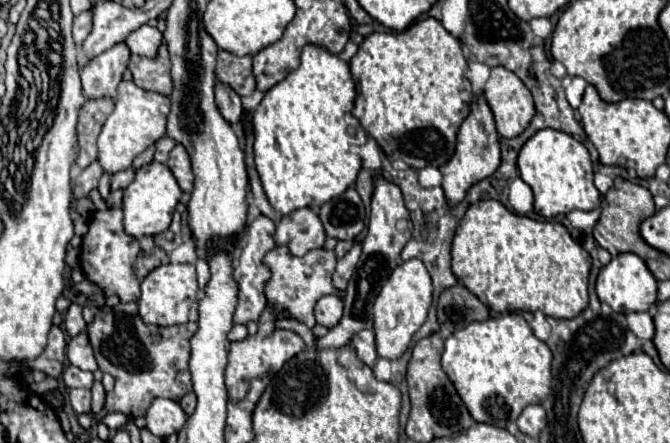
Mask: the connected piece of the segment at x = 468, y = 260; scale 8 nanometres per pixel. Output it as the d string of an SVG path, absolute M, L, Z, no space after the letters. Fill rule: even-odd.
M495 199L473 203L467 209L455 231L451 255L453 273L457 275L457 279L493 311L543 311L547 317L573 319L589 305L587 285L591 255L569 235L567 227L561 223L535 221L525 215L511 213L503 203Z

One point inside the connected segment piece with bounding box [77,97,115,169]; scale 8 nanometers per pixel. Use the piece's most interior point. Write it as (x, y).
(91, 116)

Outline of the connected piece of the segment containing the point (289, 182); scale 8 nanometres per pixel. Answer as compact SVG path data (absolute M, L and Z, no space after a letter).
M305 45L301 65L291 71L283 81L271 87L257 111L253 113L255 133L255 165L267 193L269 203L283 215L301 207L321 207L329 199L341 195L361 171L359 147L365 145L367 133L361 123L351 115L355 101L355 81L349 73L349 63L329 53L319 45Z

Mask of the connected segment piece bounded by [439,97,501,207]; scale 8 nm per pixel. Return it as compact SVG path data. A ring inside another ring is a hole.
M477 97L469 117L461 125L455 155L443 167L439 167L439 171L443 175L443 185L441 187L445 191L447 203L451 207L461 203L465 199L467 191L475 183L479 183L479 181L483 181L483 179L487 179L495 173L499 163L501 163L501 149L499 149L499 137L497 137L497 131L495 131L495 123L493 123L493 113L489 111L489 105L485 103L485 99Z

